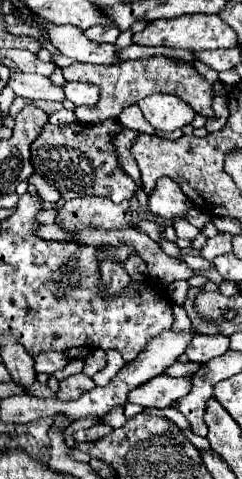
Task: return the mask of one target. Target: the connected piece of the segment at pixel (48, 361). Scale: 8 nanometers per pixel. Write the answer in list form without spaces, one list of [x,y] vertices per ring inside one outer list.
[[[45,352],[45,354],[35,356],[35,370],[37,372],[53,374],[57,370],[63,370],[67,364],[69,364],[69,360],[61,352]]]

